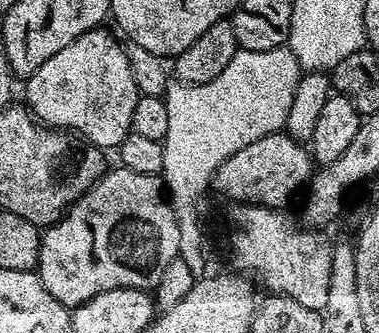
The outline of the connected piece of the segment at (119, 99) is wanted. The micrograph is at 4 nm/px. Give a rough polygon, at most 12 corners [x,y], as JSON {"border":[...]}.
{"border":[[120,38],[73,39],[26,78],[42,124],[104,151],[141,94]]}

